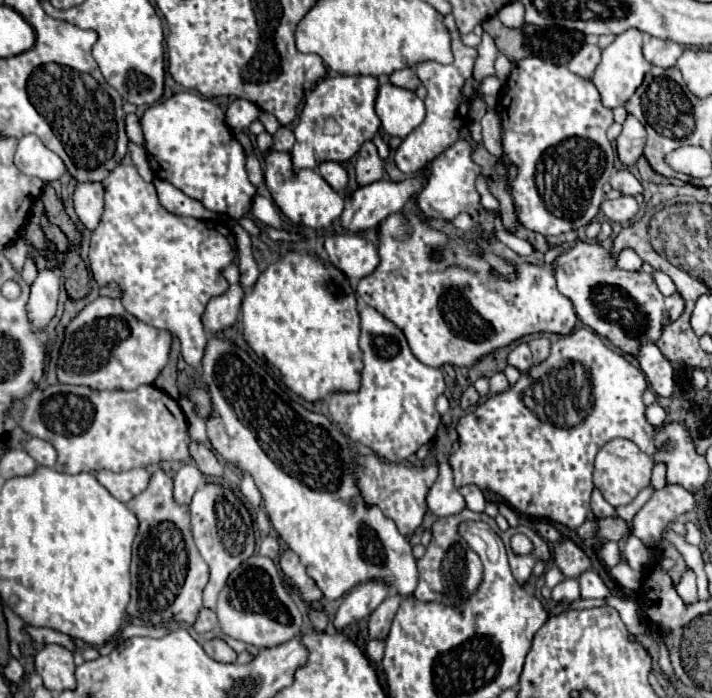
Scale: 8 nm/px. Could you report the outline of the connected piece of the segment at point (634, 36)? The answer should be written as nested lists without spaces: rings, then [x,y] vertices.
[[[630,28],[616,36],[616,40],[602,50],[602,62],[594,70],[592,82],[598,88],[602,96],[602,104],[608,108],[624,106],[626,100],[632,96],[632,92],[642,84],[644,74],[652,68],[652,64],[642,56],[642,32],[636,28]]]

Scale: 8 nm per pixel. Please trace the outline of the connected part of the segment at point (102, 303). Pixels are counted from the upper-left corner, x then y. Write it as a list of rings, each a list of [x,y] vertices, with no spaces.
[[[96,298],[84,310],[80,310],[70,324],[64,328],[64,340],[60,348],[60,356],[56,362],[56,376],[60,384],[82,384],[94,390],[134,390],[142,384],[152,384],[160,370],[168,362],[170,354],[170,338],[168,330],[158,330],[134,314],[130,314],[120,300],[114,298]]]

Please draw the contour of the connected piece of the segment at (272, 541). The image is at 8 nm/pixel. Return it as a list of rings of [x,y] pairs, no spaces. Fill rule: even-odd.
[[[266,536],[262,538],[262,544],[260,544],[260,550],[258,550],[260,556],[268,556],[272,558],[274,562],[278,562],[278,556],[280,556],[280,544],[278,544],[278,538],[276,536]]]

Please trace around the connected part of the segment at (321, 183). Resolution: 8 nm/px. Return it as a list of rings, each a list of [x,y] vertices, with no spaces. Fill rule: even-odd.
[[[268,132],[260,134],[256,138],[256,144],[264,158],[264,176],[268,192],[272,194],[274,202],[278,204],[284,216],[288,216],[294,224],[302,224],[314,230],[328,228],[336,218],[340,218],[344,210],[344,198],[336,190],[332,190],[332,186],[316,170],[294,170],[292,154],[278,152],[272,146],[272,136]]]

